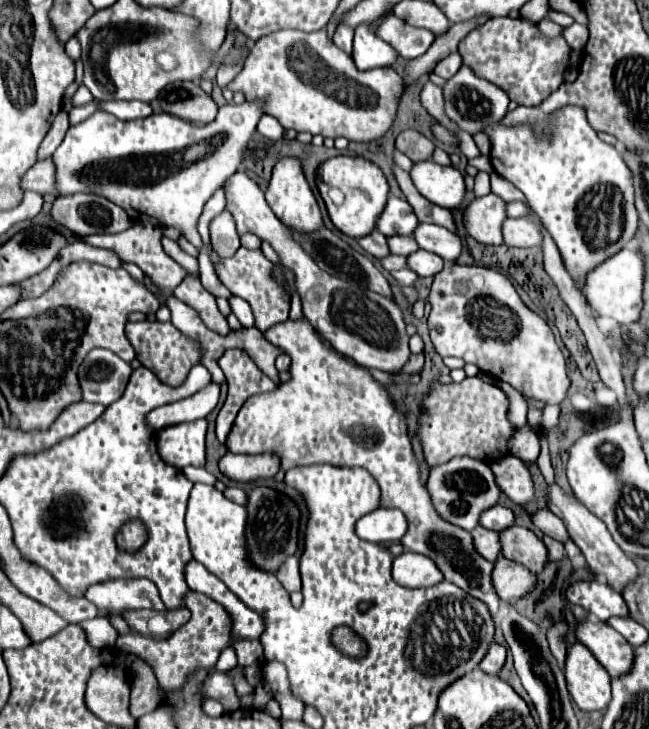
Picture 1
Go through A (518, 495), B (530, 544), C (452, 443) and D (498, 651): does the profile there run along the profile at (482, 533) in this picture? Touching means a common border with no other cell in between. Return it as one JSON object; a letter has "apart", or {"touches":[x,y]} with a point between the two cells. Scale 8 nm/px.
{"A":"apart","B":{"touches":[500,543]},"C":"apart","D":"apart"}

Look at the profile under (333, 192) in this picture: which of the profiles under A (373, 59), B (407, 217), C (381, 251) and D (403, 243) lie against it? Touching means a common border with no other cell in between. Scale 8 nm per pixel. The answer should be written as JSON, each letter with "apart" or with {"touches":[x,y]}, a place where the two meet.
{"A":"apart","B":{"touches":[381,212]},"C":{"touches":[366,235]},"D":"apart"}

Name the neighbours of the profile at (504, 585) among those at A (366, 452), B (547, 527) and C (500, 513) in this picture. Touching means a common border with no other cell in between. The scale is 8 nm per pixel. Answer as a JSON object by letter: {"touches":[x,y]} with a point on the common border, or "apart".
{"A":{"touches":[493,583]},"B":"apart","C":"apart"}

